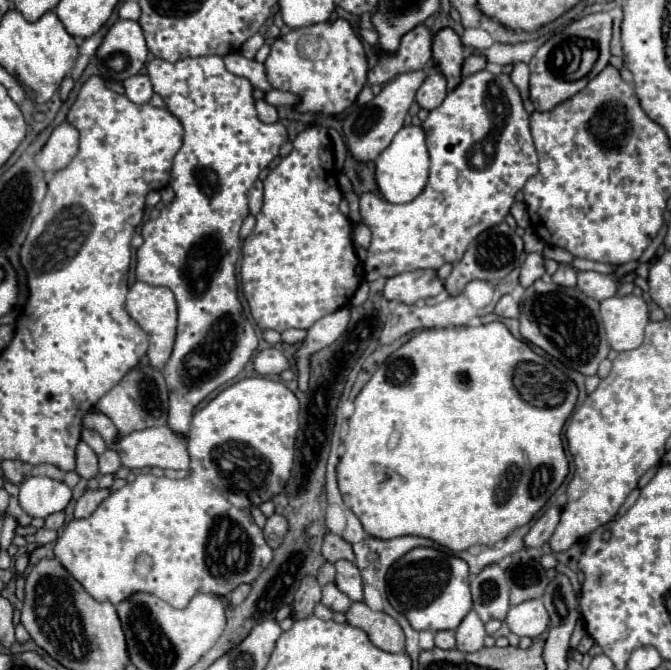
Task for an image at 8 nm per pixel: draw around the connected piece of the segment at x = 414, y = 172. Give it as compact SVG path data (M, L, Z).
M406 126L402 128L392 144L376 158L376 184L380 194L392 202L392 204L404 204L414 200L422 190L424 184L428 180L428 150L426 150L426 142L424 142L424 132L420 126Z

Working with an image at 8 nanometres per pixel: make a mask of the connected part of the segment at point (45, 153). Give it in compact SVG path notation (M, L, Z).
M68 122L54 128L44 148L36 154L34 162L42 172L58 172L76 156L78 152L78 130Z

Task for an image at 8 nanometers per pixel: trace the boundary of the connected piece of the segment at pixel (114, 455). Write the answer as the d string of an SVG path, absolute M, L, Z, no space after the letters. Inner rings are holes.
M106 450L100 456L100 474L114 474L120 468L120 456L116 450Z

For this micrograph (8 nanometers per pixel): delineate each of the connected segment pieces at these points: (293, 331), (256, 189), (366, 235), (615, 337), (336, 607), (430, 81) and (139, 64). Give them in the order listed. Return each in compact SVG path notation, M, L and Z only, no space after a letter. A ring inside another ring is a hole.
M290 328L282 332L282 342L286 344L300 344L306 338L306 330L298 330L298 328Z
M256 180L254 186L250 188L248 200L250 200L250 214L256 216L260 212L260 208L262 208L262 182L260 180Z
M359 223L356 226L356 229L354 231L354 238L353 238L354 244L368 248L371 243L371 232L370 229L362 223Z
M628 294L624 298L606 298L600 302L600 314L612 350L626 352L642 344L648 324L648 306L640 296Z
M330 582L328 586L324 586L322 590L322 604L326 608L330 608L332 612L346 612L350 608L350 598L346 594L342 594L334 582Z
M434 70L422 82L422 86L418 88L418 92L416 92L416 104L420 108L424 108L424 110L434 110L436 106L442 104L444 96L446 96L446 80L444 80L444 76L438 70ZM440 88L442 88L442 98L440 98Z
M134 20L116 22L96 52L100 72L118 82L138 74L146 64L146 56L144 34Z

